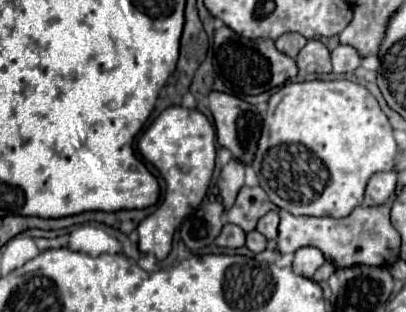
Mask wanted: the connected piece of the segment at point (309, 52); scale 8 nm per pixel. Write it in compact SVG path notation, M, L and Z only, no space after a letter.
M308 40L308 44L300 50L296 64L300 70L306 70L310 74L322 74L332 70L330 52L320 40Z

